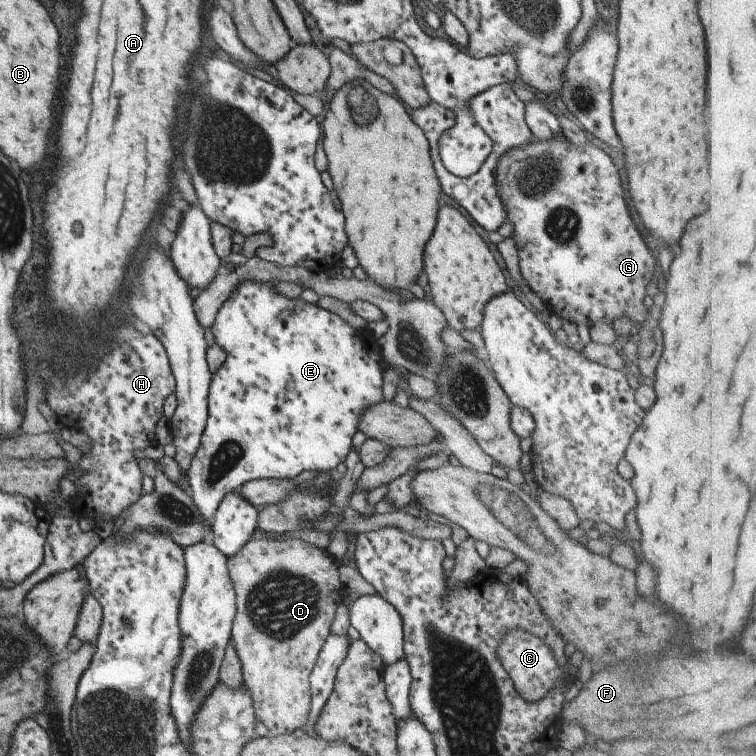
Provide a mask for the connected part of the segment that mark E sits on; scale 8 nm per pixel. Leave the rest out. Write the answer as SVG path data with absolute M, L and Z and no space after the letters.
M244 279L237 284L231 295L224 301L216 313L212 334L226 352L224 364L211 376L208 395L208 418L199 451L194 455L190 468L187 470L190 495L201 515L212 524L214 513L227 492L234 491L254 479L290 479L301 472L328 472L345 462L352 448L352 436L359 431L359 424L367 409L374 407L383 400L383 372L388 362L381 352L377 340L372 339L367 331L352 328L340 316L322 308L316 303L308 303L301 297L289 298L274 289L274 281L249 281Z

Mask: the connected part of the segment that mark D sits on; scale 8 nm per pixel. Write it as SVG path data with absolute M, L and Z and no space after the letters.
M301 539L250 540L227 559L237 594L231 641L241 660L243 684L251 692L257 719L268 728L270 735L290 735L296 728L303 729L309 721L309 678L319 652L331 634L338 605L346 595L338 572L341 563L336 562L328 551Z

